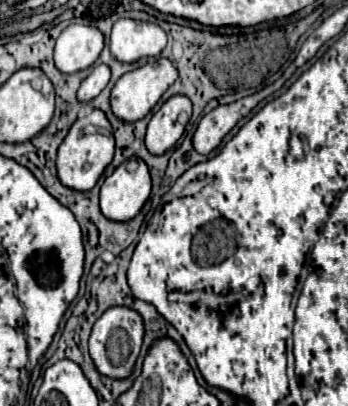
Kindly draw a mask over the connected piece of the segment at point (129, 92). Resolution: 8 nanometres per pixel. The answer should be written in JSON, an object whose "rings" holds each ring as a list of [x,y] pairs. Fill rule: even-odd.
{"rings":[[[156,58],[136,70],[126,72],[124,76],[120,76],[120,80],[112,88],[112,94],[110,94],[112,112],[118,118],[122,118],[124,122],[136,122],[136,120],[144,118],[152,110],[152,106],[162,98],[162,94],[168,90],[168,86],[176,82],[176,78],[178,78],[178,68],[168,58]]]}

